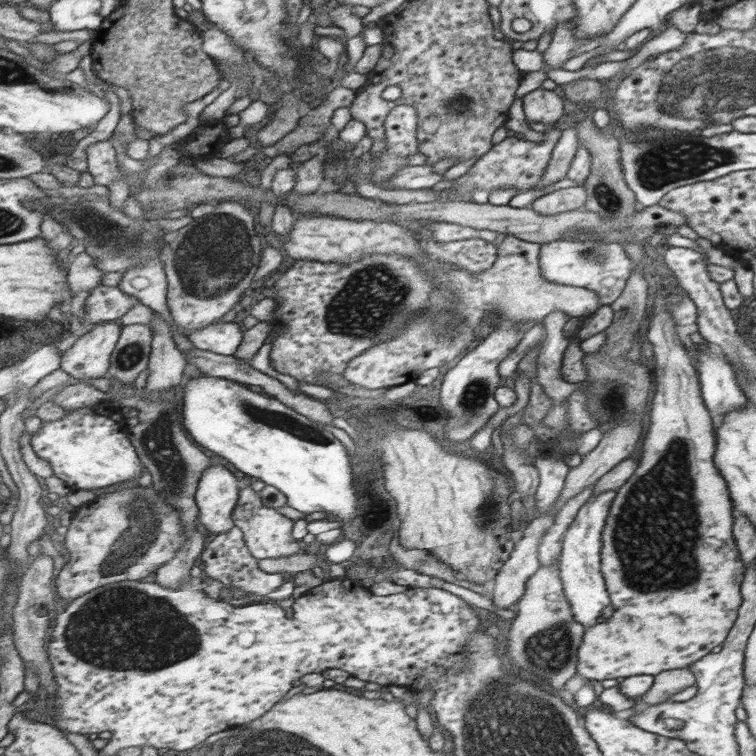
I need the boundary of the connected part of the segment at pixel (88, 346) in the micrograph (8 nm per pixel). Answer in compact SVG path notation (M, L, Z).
M114 322L102 323L80 337L77 343L63 354L63 369L80 380L106 378L111 372L113 355L120 343L123 327Z

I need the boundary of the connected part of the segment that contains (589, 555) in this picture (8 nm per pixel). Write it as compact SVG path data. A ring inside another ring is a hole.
M607 490L589 498L569 524L562 538L562 557L559 572L565 586L565 595L573 608L575 619L585 627L595 626L602 610L610 604L610 594L601 571L602 531L615 490Z

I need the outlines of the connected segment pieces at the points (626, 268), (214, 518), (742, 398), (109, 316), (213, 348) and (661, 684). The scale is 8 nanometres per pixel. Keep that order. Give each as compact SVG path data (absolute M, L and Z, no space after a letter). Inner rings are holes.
M564 239L544 243L540 247L539 263L546 281L586 288L599 297L601 305L611 305L621 296L633 268L637 267L622 244L592 239Z
M213 464L204 471L197 502L201 508L200 524L210 536L227 533L237 526L234 516L242 485L243 481L222 464Z
M704 350L698 357L698 368L708 412L719 427L726 414L744 408L749 400L739 385L733 364L720 350Z
M100 286L92 290L92 296L88 298L88 316L82 323L88 325L122 319L136 304L142 304L142 301L130 297L119 287Z
M223 321L200 330L191 330L187 335L196 348L224 356L238 354L245 336L242 324Z
M675 668L660 672L654 676L650 690L645 691L644 696L639 698L640 705L662 704L671 698L673 694L695 686L695 674L688 668Z

